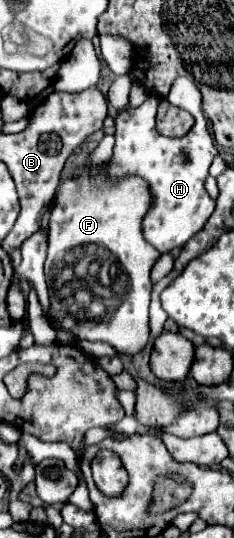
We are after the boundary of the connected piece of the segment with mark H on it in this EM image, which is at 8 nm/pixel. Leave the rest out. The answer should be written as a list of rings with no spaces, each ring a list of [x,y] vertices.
[[[150,94],[150,98],[142,106],[126,108],[118,114],[116,146],[114,156],[108,164],[108,172],[110,176],[138,174],[148,180],[156,196],[156,204],[152,206],[152,212],[148,212],[148,216],[144,218],[144,236],[160,252],[170,252],[172,248],[184,246],[196,232],[200,232],[214,210],[214,200],[204,190],[204,180],[218,150],[214,148],[206,118],[200,110],[194,112],[196,124],[186,136],[160,136],[154,128],[154,118],[162,98],[164,96]]]

